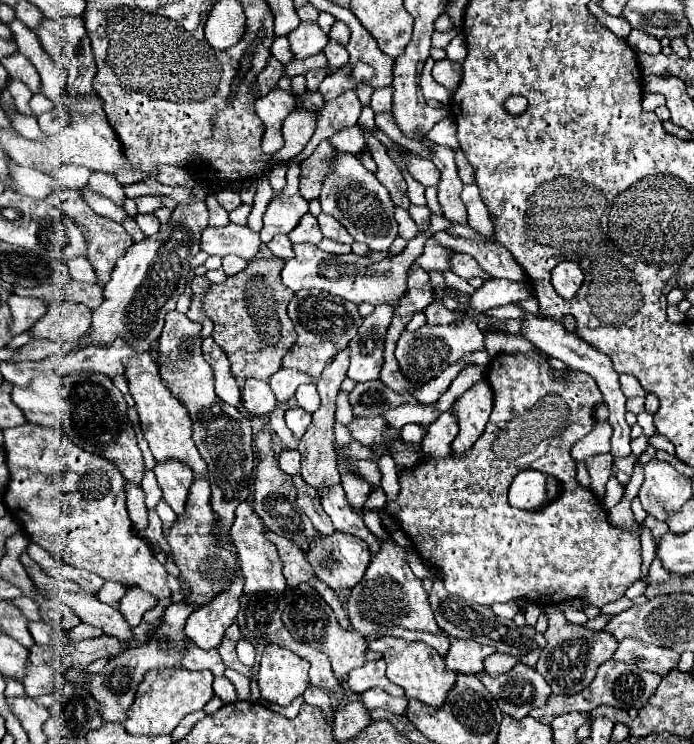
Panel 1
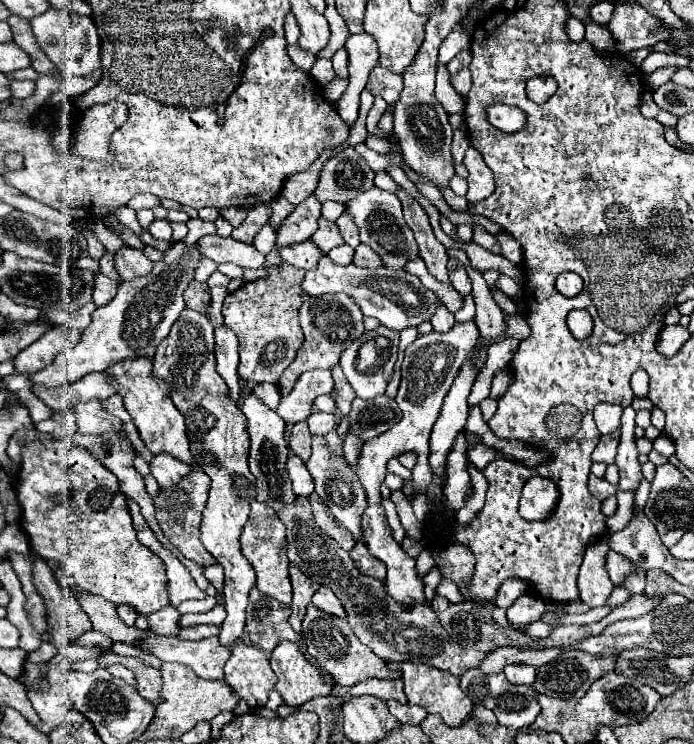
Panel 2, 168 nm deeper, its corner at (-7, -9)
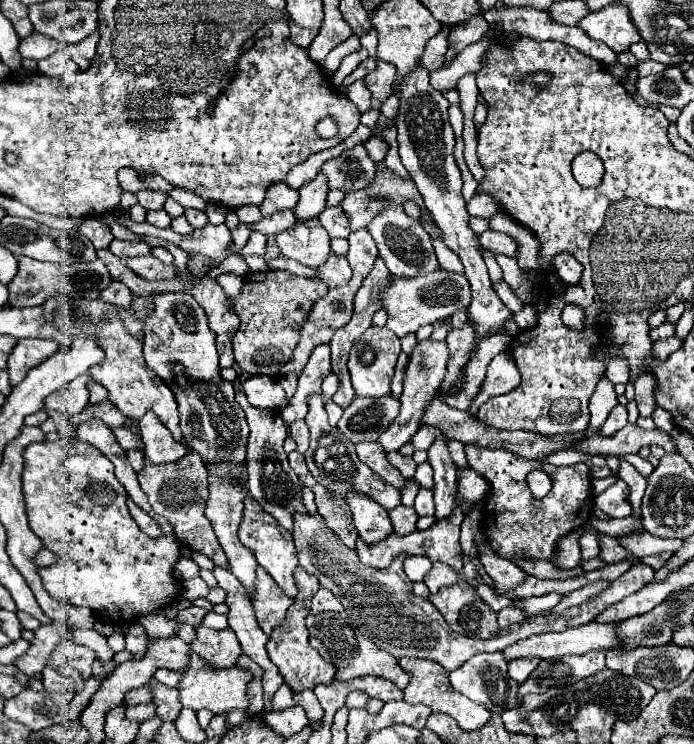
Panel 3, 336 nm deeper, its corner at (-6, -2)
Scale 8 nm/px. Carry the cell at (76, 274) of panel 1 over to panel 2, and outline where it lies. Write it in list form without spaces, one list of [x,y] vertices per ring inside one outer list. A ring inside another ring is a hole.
[[[96,272],[94,274],[94,288],[92,288],[92,300],[96,306],[104,306],[108,304],[114,296],[116,296],[116,290],[118,290],[118,282],[104,276],[102,272]]]

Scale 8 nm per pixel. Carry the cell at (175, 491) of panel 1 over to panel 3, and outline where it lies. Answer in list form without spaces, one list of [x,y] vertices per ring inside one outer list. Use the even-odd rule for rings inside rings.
[[[147,411],[139,419],[139,429],[141,441],[145,445],[143,453],[153,463],[171,463],[187,453],[187,445],[183,441],[175,441],[171,431],[159,419],[155,419],[153,411]]]

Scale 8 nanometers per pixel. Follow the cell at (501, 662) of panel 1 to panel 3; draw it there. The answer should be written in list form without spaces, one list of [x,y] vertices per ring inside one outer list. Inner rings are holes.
[[[521,657],[521,659],[509,661],[509,677],[515,679],[517,683],[523,683],[523,679],[531,675],[531,671],[539,665],[539,661],[541,659],[535,659],[535,657]]]

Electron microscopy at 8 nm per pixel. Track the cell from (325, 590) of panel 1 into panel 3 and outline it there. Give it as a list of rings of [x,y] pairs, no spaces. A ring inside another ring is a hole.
[[[321,587],[321,589],[315,593],[313,601],[311,601],[311,613],[313,613],[313,615],[323,613],[323,611],[343,611],[343,605],[341,605],[341,603],[335,599],[335,595],[333,595],[329,589],[325,589],[325,587]]]

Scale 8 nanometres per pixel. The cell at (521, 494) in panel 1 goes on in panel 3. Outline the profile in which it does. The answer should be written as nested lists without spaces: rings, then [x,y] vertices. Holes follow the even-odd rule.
[[[541,469],[531,471],[531,473],[527,475],[527,483],[529,483],[531,493],[533,493],[537,499],[545,497],[545,495],[551,491],[551,479],[549,479],[549,475],[547,475],[545,471],[541,471]]]

